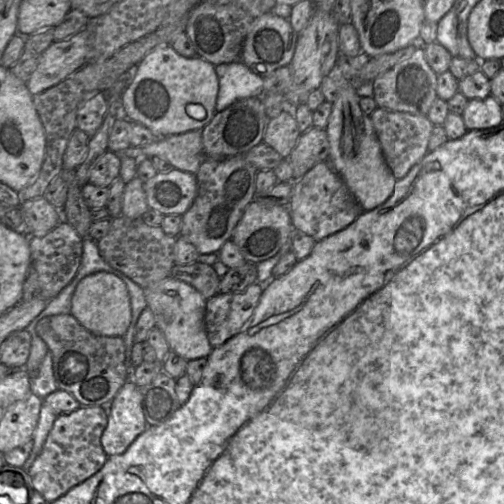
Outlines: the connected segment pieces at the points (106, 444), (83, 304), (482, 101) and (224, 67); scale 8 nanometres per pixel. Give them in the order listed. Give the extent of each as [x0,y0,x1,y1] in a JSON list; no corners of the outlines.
[[101,381,147,456],[70,271,131,337],[462,95,503,131],[215,60,264,112]]

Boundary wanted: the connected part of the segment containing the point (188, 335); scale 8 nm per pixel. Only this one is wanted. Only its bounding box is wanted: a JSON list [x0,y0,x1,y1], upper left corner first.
[144,276,211,361]

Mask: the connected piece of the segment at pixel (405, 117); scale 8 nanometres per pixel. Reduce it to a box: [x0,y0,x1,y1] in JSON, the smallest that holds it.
[370,107,434,180]

